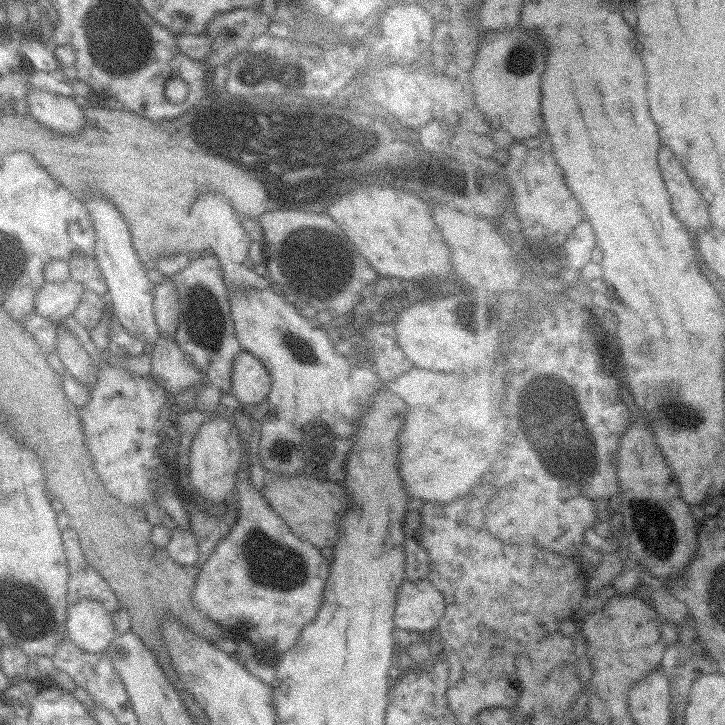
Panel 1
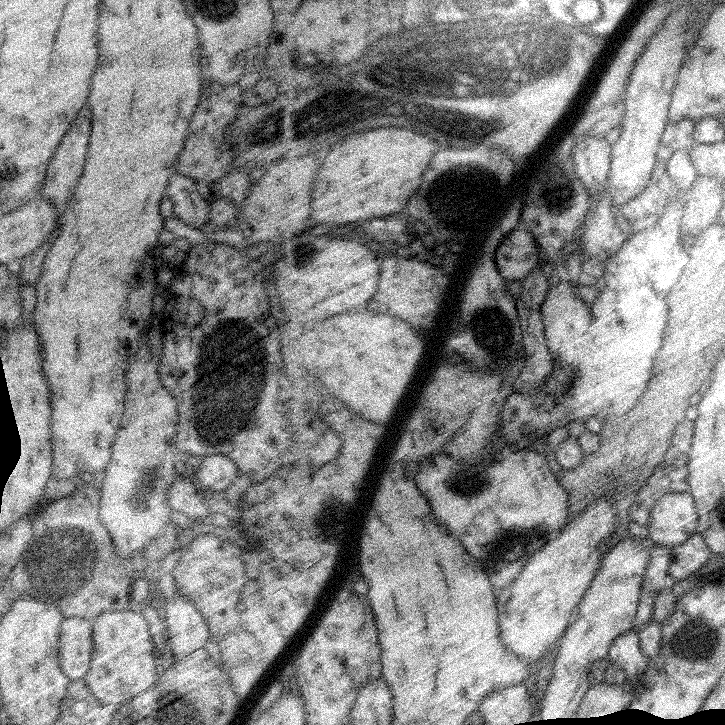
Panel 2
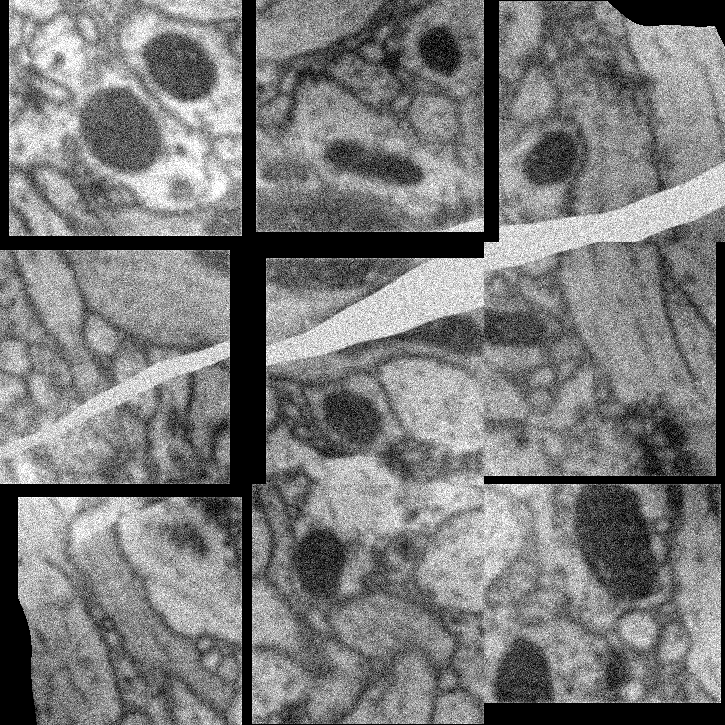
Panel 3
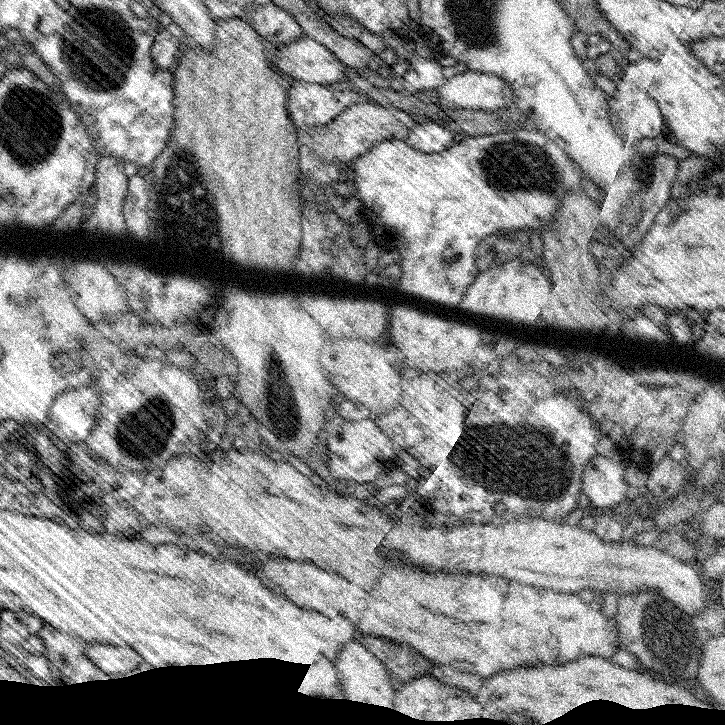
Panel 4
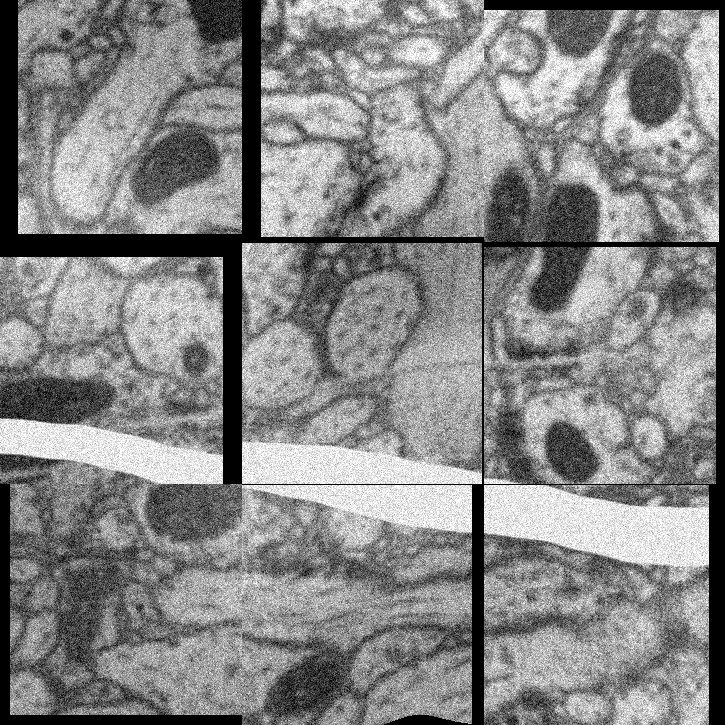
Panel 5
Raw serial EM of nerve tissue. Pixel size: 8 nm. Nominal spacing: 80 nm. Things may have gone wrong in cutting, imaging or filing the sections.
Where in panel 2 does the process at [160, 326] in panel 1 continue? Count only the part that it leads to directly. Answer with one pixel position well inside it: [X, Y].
[591, 157]

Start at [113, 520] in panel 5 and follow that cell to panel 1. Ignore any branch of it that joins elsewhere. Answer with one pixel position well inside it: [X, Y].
[579, 512]

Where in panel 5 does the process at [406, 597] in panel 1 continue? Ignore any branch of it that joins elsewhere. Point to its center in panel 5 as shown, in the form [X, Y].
[15, 343]

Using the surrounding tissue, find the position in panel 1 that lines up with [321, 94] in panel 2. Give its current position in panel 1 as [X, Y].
[436, 156]

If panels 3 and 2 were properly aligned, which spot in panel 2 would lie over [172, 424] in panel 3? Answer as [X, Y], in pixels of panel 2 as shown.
[555, 184]

